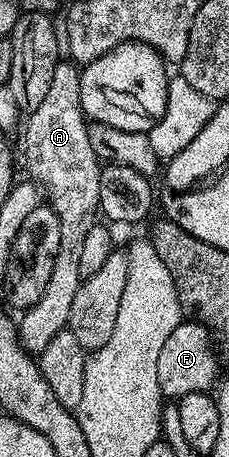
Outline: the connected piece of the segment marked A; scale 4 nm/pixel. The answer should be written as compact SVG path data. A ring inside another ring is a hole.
M58 61L55 72L51 72L47 96L43 96L34 110L28 111L23 122L25 162L31 173L41 174L39 182L44 193L45 190L49 193L48 205L53 207L55 216L59 216L59 252L55 256L55 268L51 268L51 281L39 304L24 311L20 315L21 322L16 323L21 345L34 356L40 356L53 337L69 325L71 304L83 281L79 276L83 240L99 218L99 180L103 163L95 156L95 148L91 148L90 125L81 111L80 83L81 70L72 61Z

